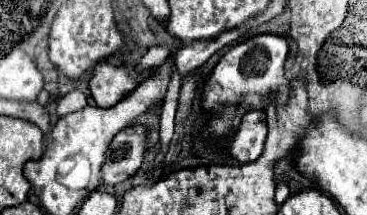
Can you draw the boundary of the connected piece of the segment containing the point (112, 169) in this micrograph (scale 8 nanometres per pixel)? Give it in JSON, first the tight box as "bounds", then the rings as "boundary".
{"bounds":[101,126,145,186],"boundary":[[[131,126],[123,128],[111,142],[105,154],[105,164],[101,168],[101,184],[115,186],[133,176],[145,154],[145,128]]]}

